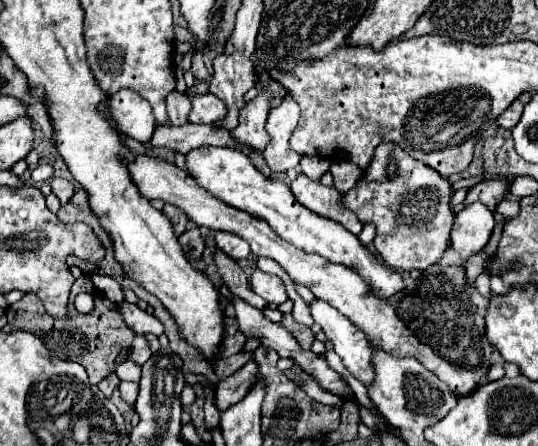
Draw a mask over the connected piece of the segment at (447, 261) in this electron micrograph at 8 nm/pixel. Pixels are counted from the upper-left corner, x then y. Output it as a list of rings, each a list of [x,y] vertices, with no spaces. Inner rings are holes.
[[[145,153],[133,155],[135,161],[127,161],[125,167],[143,197],[161,199],[167,205],[179,207],[181,211],[185,211],[189,221],[199,227],[239,235],[249,243],[255,257],[269,257],[277,261],[295,283],[309,287],[315,297],[325,299],[331,307],[347,315],[351,323],[357,325],[375,347],[381,347],[397,359],[417,359],[431,373],[435,373],[455,397],[471,395],[485,383],[485,375],[491,367],[493,347],[485,339],[483,317],[477,313],[477,307],[469,301],[469,295],[465,291],[465,261],[459,259],[455,251],[447,249],[441,261],[421,271],[417,279],[411,279],[407,287],[399,295],[395,295],[395,299],[379,303],[379,299],[371,295],[369,287],[349,267],[327,263],[327,259],[305,253],[285,239],[279,239],[279,235],[275,235],[271,227],[267,227],[267,221],[247,211],[229,207],[227,203],[199,187],[181,167]]]

